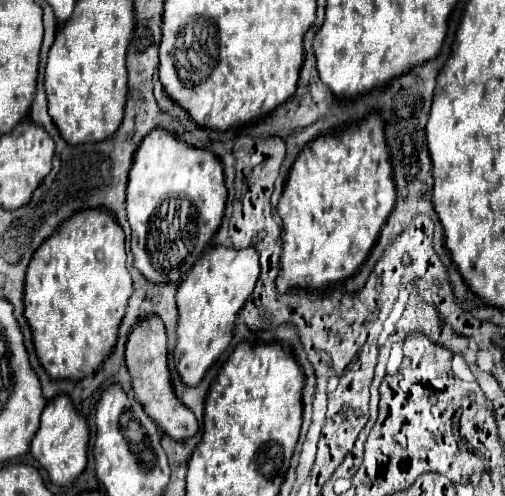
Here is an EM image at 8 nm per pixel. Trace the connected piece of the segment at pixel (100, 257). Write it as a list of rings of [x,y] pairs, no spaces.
[[[105,208],[79,210],[67,218],[55,234],[51,234],[35,252],[27,270],[25,282],[25,318],[33,332],[37,356],[55,380],[69,378],[81,380],[95,372],[115,346],[117,328],[123,320],[127,300],[133,294],[131,276],[125,268],[125,242],[123,230]]]

